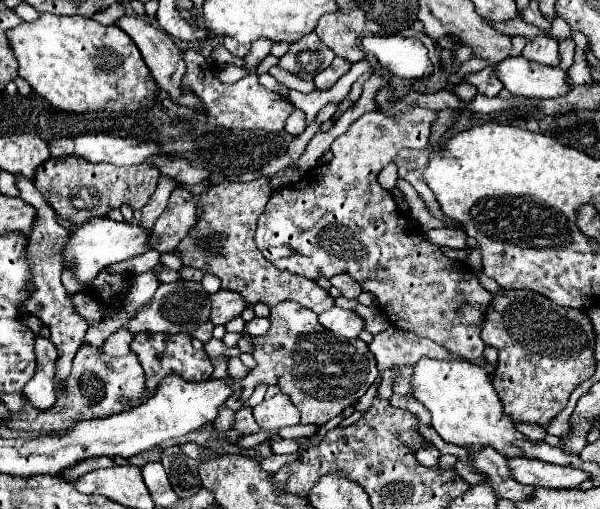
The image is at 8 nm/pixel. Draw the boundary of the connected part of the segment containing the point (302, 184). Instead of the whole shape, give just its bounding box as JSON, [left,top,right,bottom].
[256,107,492,359]

